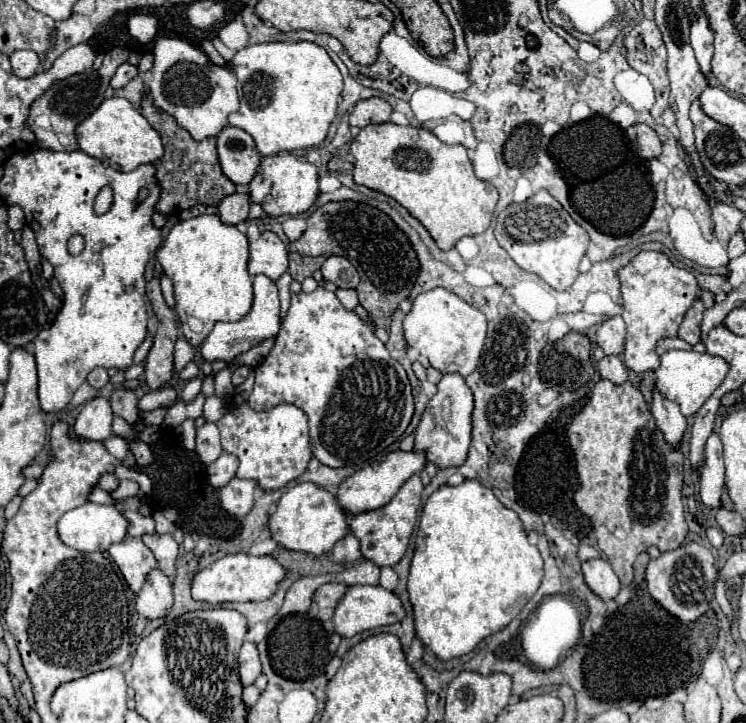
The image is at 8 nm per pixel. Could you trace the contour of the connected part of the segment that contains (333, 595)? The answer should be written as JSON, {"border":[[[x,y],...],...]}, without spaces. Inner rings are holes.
{"border":[[[323,584],[313,594],[313,604],[317,604],[317,620],[327,622],[331,620],[331,614],[339,602],[339,598],[345,594],[347,586],[343,584]]]}

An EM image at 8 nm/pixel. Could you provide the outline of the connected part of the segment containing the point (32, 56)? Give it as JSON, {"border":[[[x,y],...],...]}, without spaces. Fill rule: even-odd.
{"border":[[[17,50],[17,52],[13,52],[9,58],[11,58],[13,72],[15,72],[19,78],[31,78],[31,76],[37,72],[39,56],[37,56],[33,50]]]}

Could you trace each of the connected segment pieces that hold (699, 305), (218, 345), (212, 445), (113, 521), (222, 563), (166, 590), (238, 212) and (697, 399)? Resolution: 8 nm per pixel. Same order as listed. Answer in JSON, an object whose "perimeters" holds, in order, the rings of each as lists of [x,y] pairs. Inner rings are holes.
{"perimeters":[[[[697,298],[695,304],[687,310],[687,314],[685,314],[685,318],[683,318],[681,326],[679,326],[679,334],[677,334],[677,336],[679,336],[681,340],[689,342],[691,346],[695,346],[695,344],[699,342],[699,326],[701,326],[703,310],[705,310],[705,306],[703,306],[703,302]]],[[[259,274],[253,278],[253,290],[255,290],[255,300],[253,300],[251,312],[243,320],[237,320],[237,322],[217,322],[213,326],[211,334],[201,344],[201,356],[207,362],[215,362],[215,360],[231,362],[233,358],[251,350],[255,344],[259,344],[271,336],[277,336],[277,332],[281,328],[281,316],[279,316],[279,298],[277,298],[275,282],[271,282],[267,276]]],[[[205,422],[203,426],[197,428],[197,440],[195,440],[195,454],[203,464],[215,462],[221,454],[221,442],[219,442],[219,430],[215,424]]],[[[85,502],[79,508],[65,512],[57,524],[59,538],[65,546],[75,548],[79,552],[107,552],[107,548],[115,542],[121,542],[127,534],[127,520],[121,510],[115,506],[101,506],[93,502]]],[[[229,554],[211,566],[195,572],[191,580],[191,596],[209,604],[221,602],[247,602],[267,600],[277,590],[277,584],[285,578],[287,570],[273,556],[251,556],[251,554]]],[[[155,568],[147,574],[141,592],[137,594],[137,612],[151,618],[161,618],[173,604],[171,580],[165,576],[161,568]]],[[[231,194],[219,202],[219,218],[223,224],[235,226],[247,220],[249,214],[249,194]]],[[[669,350],[661,356],[661,366],[655,370],[655,390],[663,394],[667,400],[673,400],[679,404],[683,416],[695,414],[705,400],[717,390],[717,386],[723,382],[729,366],[719,356],[699,354],[699,352],[685,352],[685,350]]]]}

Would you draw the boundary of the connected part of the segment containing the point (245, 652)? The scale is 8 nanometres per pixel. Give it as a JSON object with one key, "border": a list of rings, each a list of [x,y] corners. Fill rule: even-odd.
{"border":[[[243,642],[241,652],[239,652],[239,678],[243,686],[251,686],[257,676],[261,674],[261,662],[259,662],[259,652],[253,642]]]}

